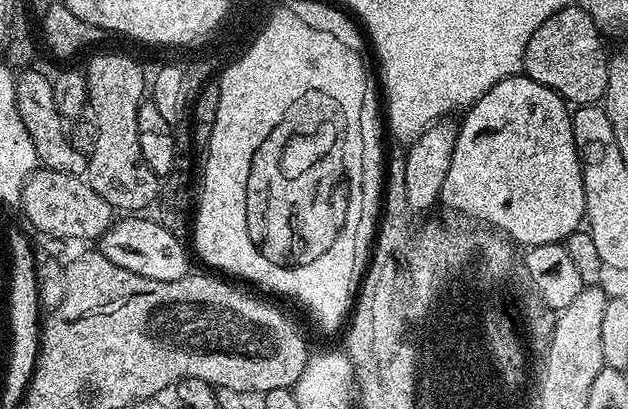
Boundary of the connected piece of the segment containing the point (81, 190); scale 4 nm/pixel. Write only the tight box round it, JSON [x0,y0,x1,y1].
[19,169,115,241]

